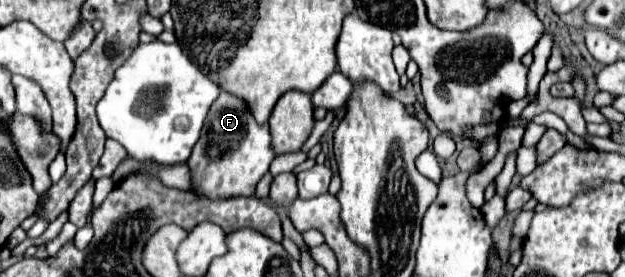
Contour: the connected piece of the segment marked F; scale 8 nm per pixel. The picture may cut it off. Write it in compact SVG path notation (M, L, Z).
M220 92L218 100L208 112L202 136L188 160L192 172L192 192L210 196L210 200L226 200L228 196L252 196L256 184L268 172L272 160L274 152L270 148L268 124L260 126L240 98L228 92Z

